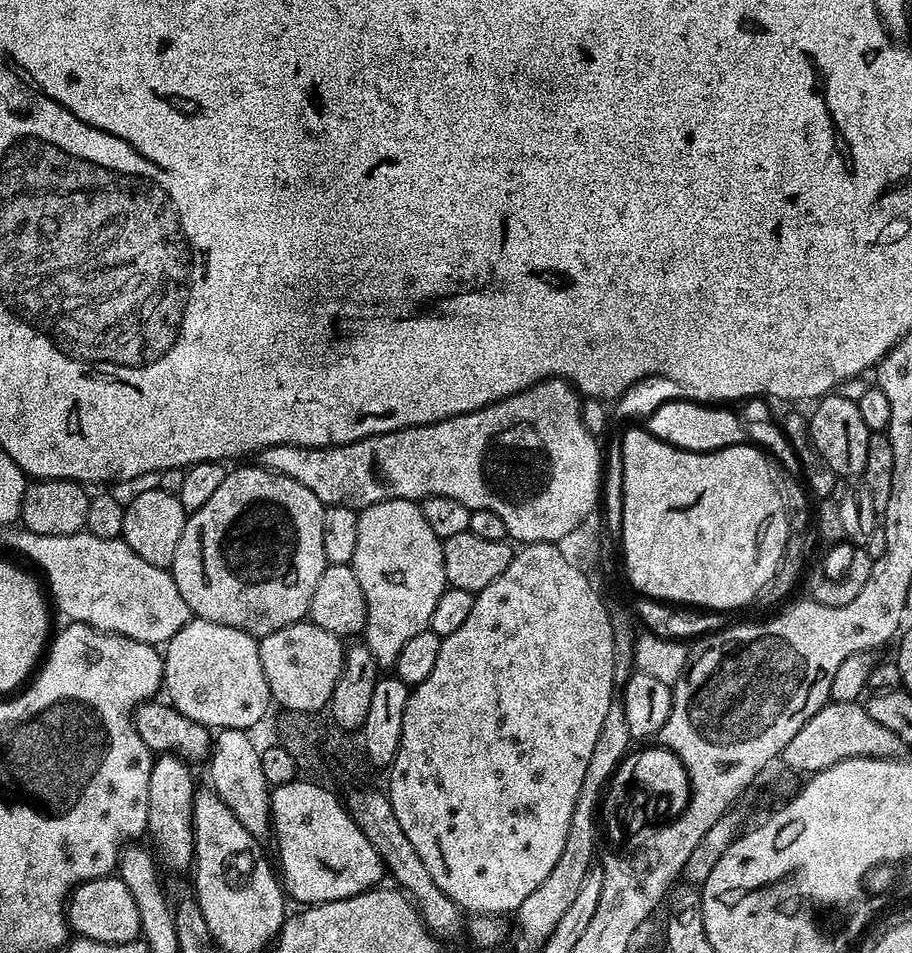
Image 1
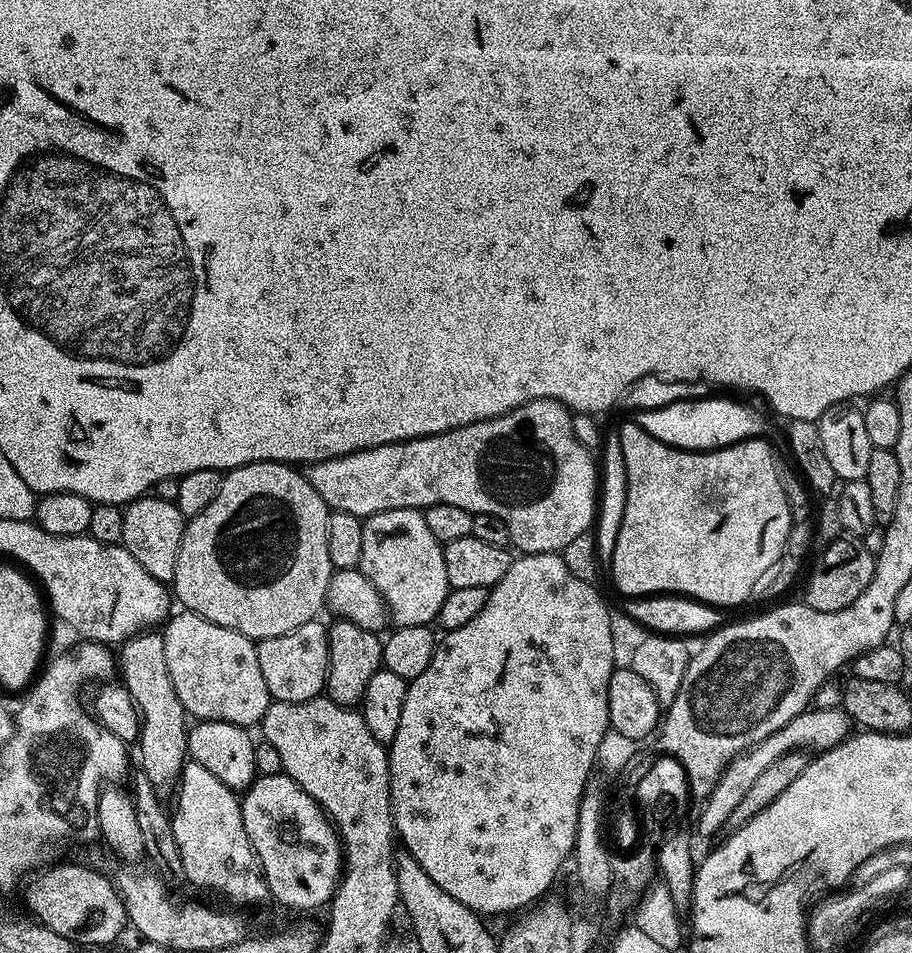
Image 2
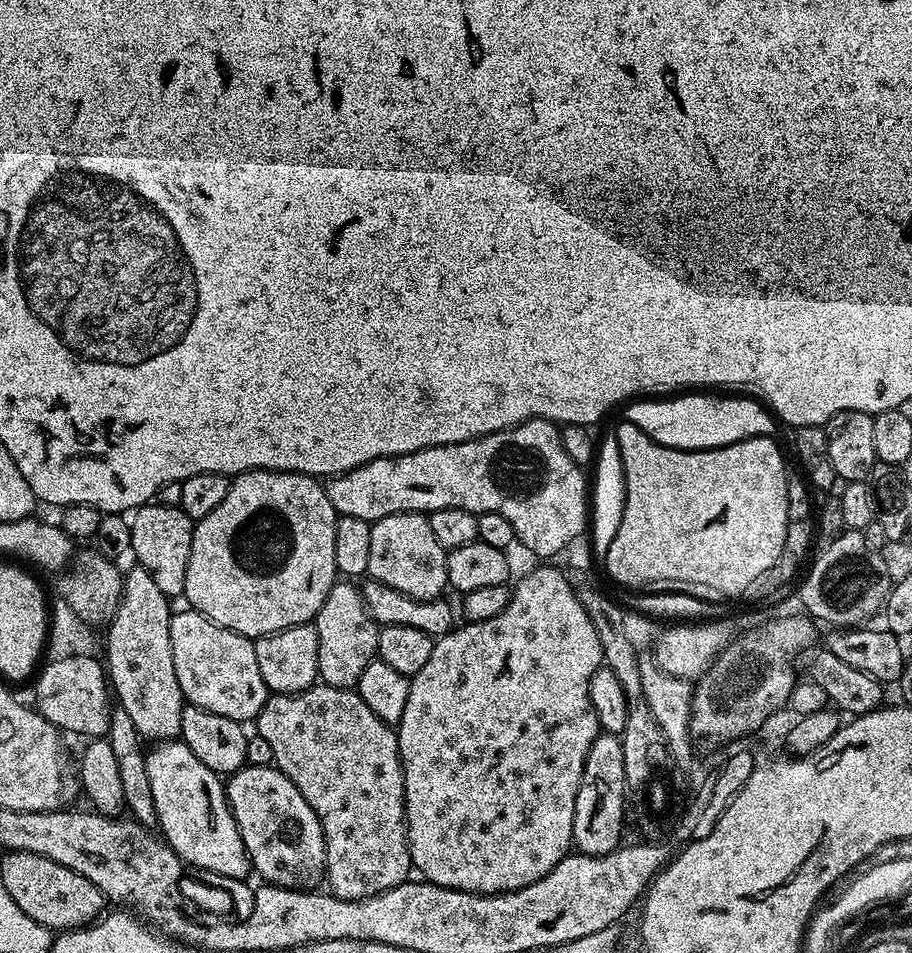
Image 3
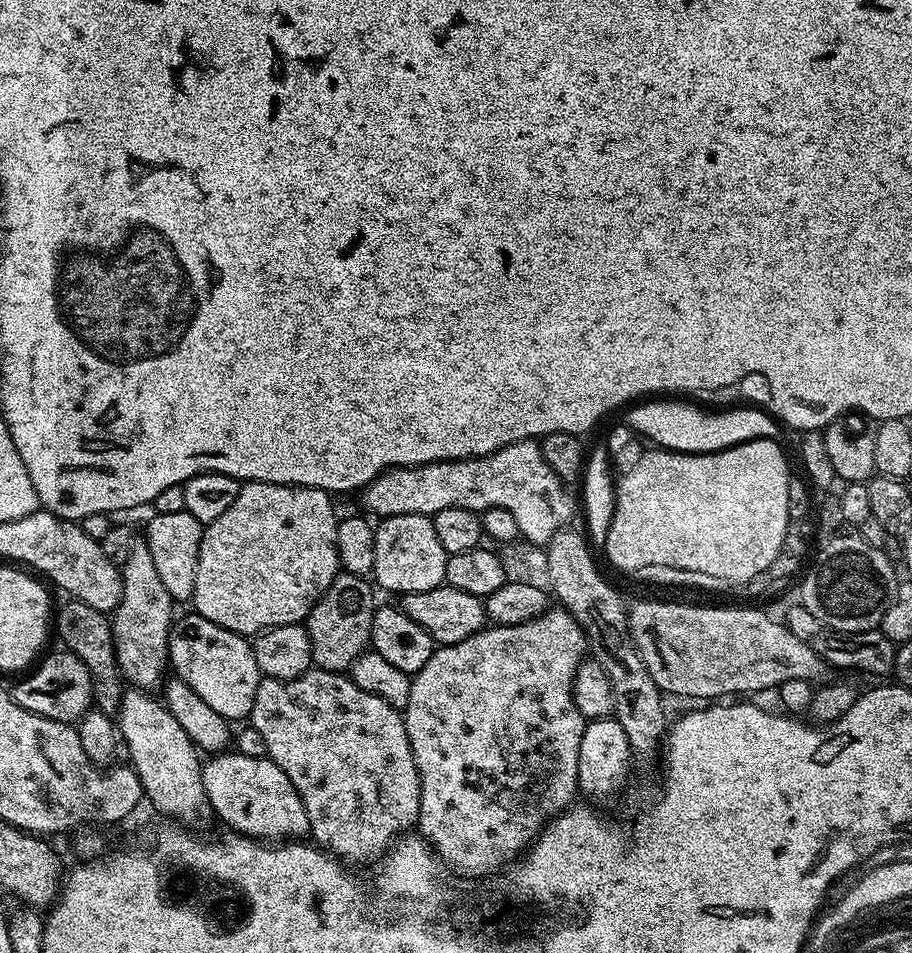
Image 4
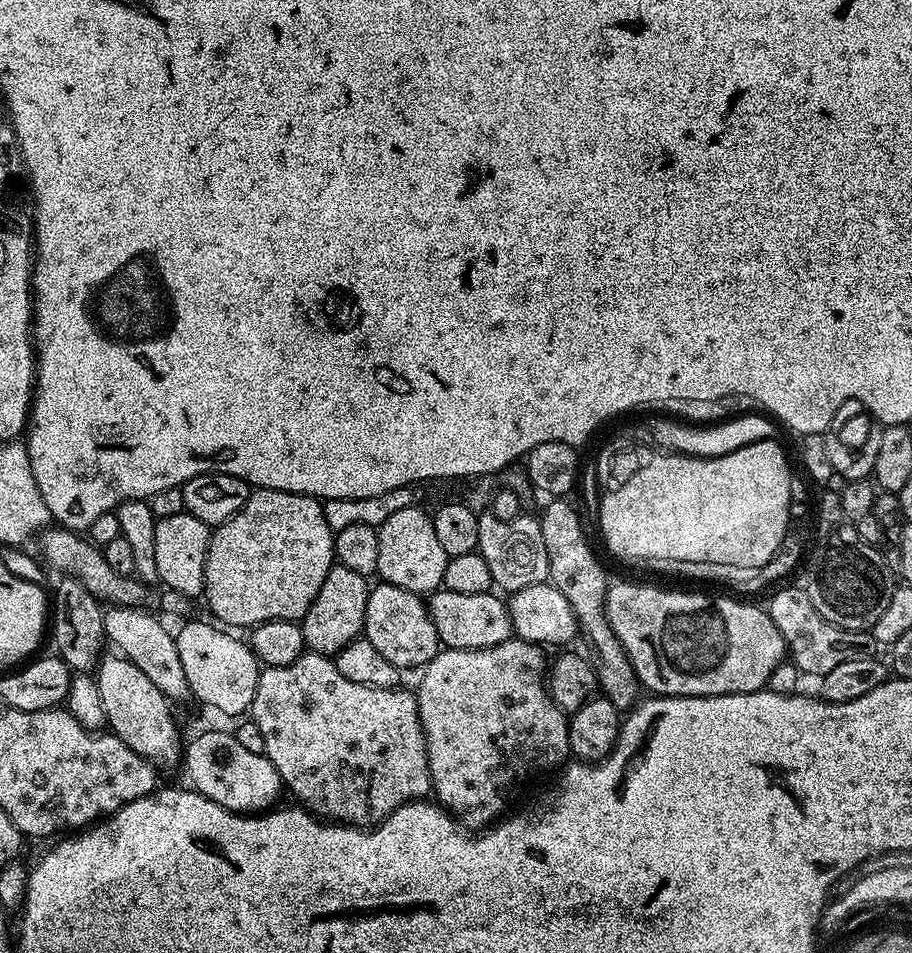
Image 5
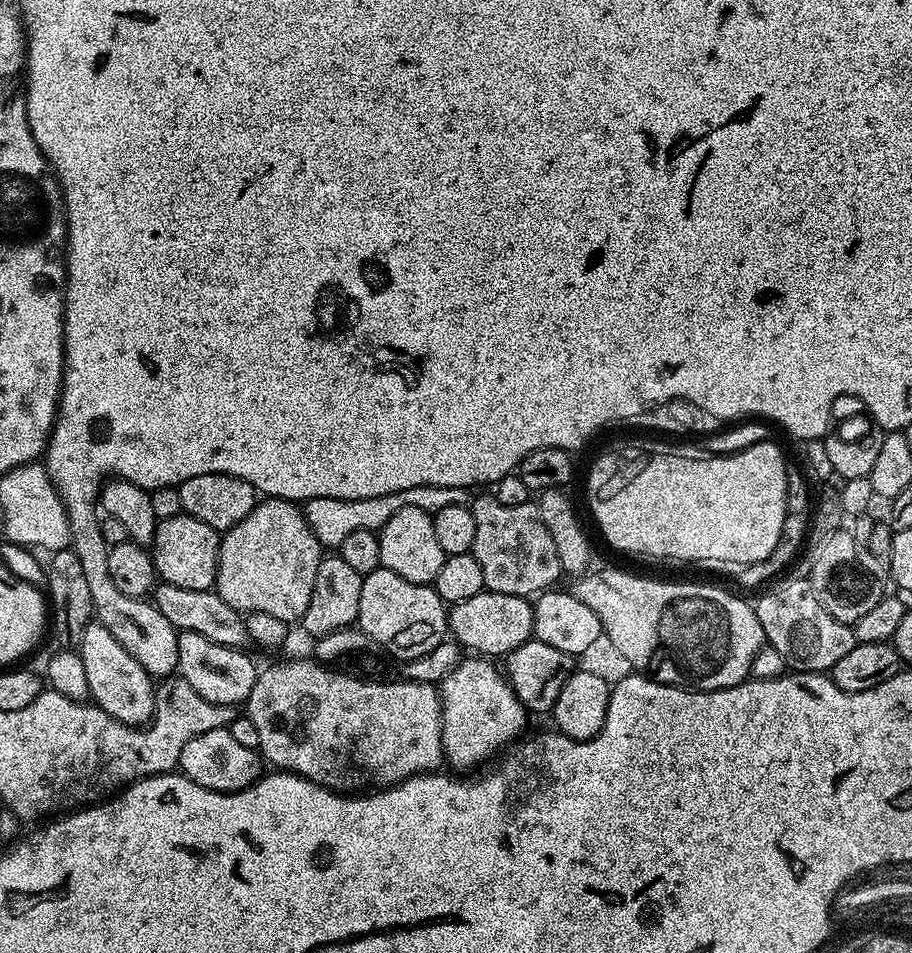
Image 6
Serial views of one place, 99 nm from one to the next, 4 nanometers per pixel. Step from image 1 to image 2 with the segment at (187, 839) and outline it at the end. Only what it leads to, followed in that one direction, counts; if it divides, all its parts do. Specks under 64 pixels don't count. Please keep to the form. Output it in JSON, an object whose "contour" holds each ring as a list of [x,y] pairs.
{"contour":[[[156,630],[140,632],[119,645],[118,676],[124,689],[135,702],[136,709],[140,711],[139,769],[146,774],[146,778],[150,778],[150,786],[154,786],[159,797],[171,797],[179,785],[180,774],[189,759],[190,720],[174,690],[174,682],[170,682],[163,635]]]}

